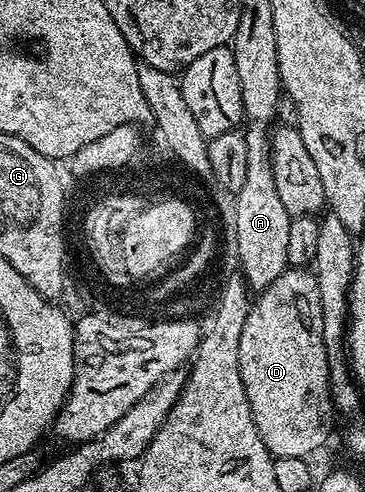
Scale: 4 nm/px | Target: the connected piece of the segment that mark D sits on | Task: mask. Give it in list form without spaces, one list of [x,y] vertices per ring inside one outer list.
[[[289,267],[285,269],[270,287],[266,287],[251,302],[251,309],[246,317],[245,326],[242,329],[242,339],[238,339],[238,351],[240,352],[240,370],[242,371],[242,383],[246,387],[246,399],[250,403],[250,411],[254,415],[254,423],[273,454],[282,457],[311,458],[311,453],[316,453],[328,441],[332,433],[332,417],[334,418],[334,406],[332,403],[332,384],[328,382],[328,356],[326,355],[326,343],[322,339],[322,304],[319,299],[316,274],[308,267]]]

